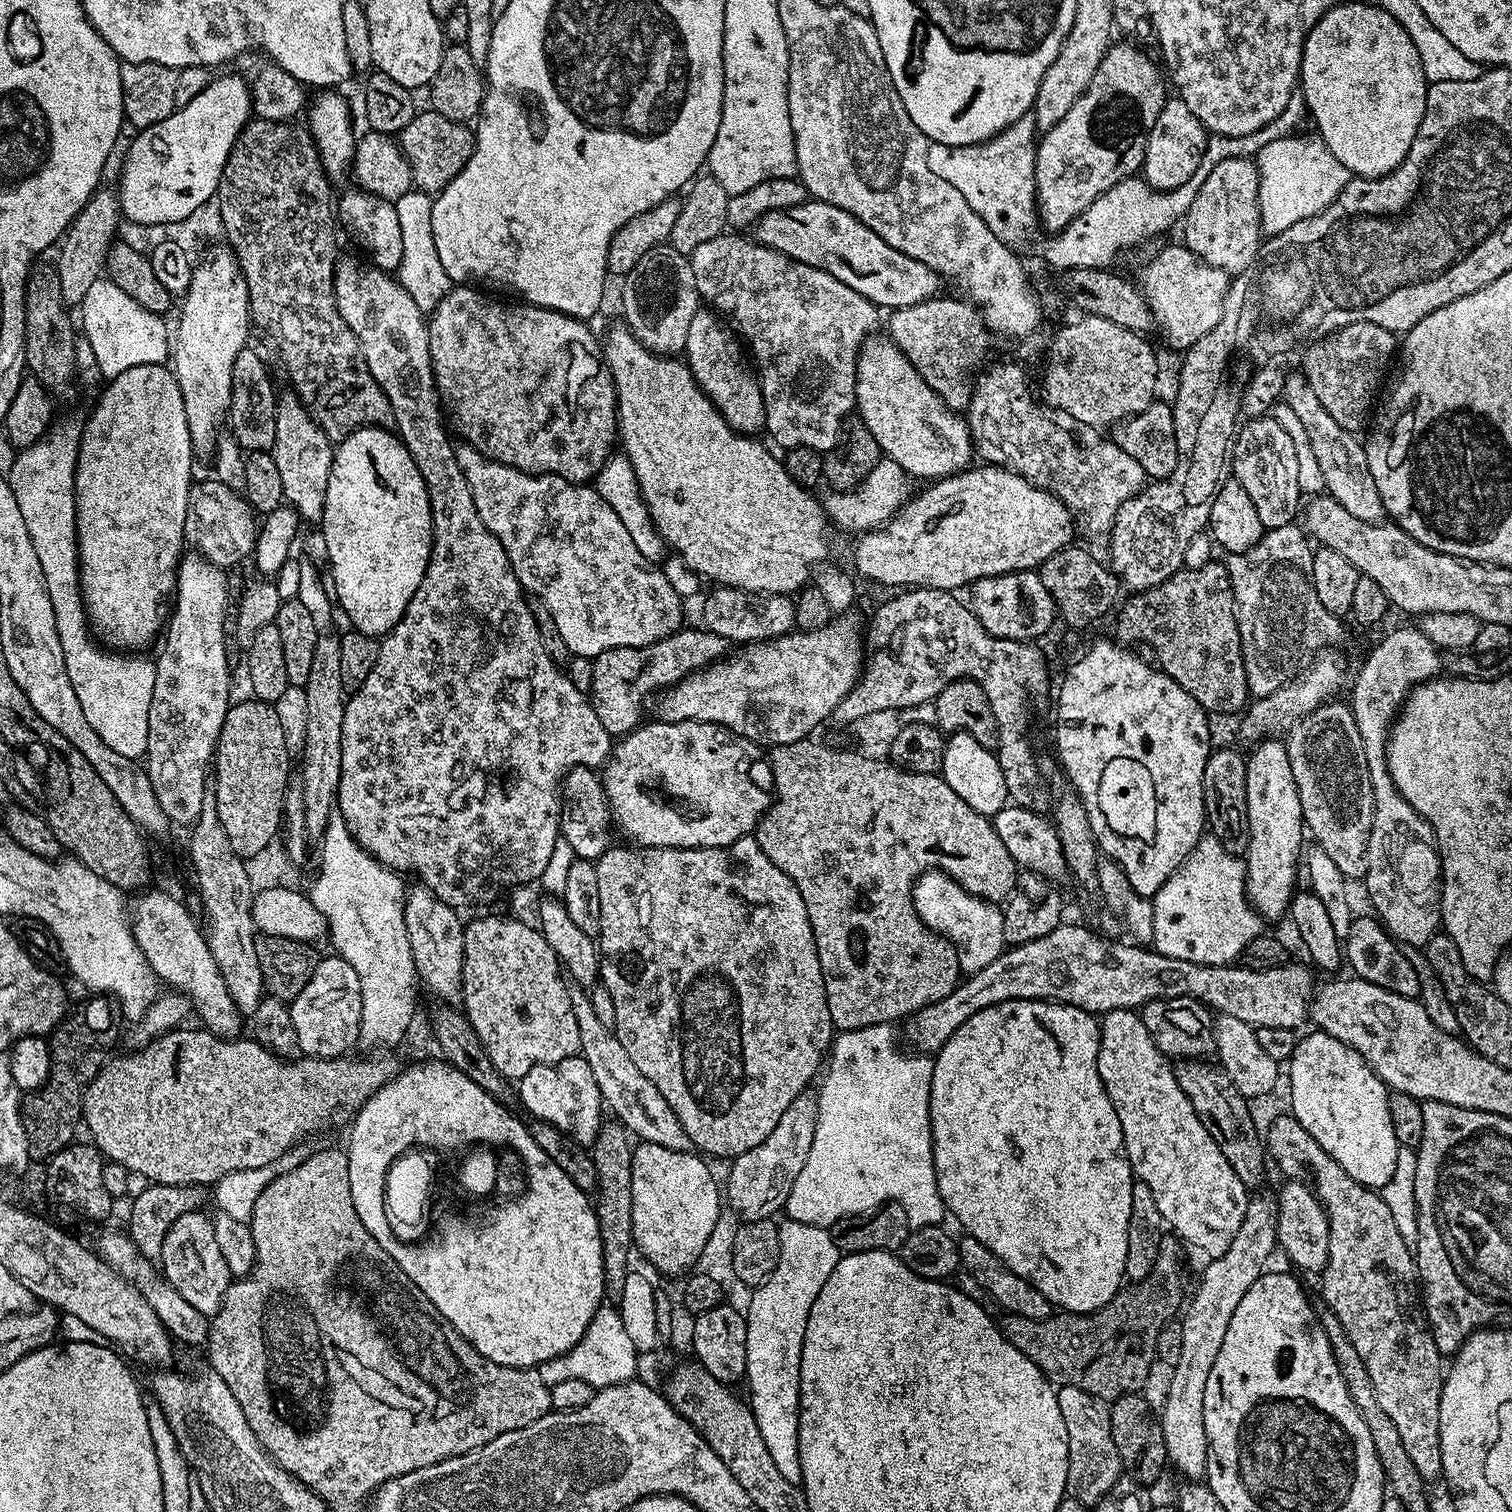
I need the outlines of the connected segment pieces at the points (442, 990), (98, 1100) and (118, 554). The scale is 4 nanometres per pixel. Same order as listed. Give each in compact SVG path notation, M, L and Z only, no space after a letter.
M416 884L407 891L404 900L406 930L417 977L426 980L429 988L445 1005L455 1005L464 991L464 929L461 913L451 904L442 902L424 885Z
M180 1026L175 1031L167 1032L145 1043L145 1048L141 1052L134 1053L133 1056L124 1056L121 1060L113 1059L105 1063L95 1078L88 1083L88 1089L84 1091L82 1124L85 1129L88 1127L88 1132L92 1135L89 1136L91 1143L95 1144L109 1161L121 1164L129 1172L146 1174L149 1182L154 1184L212 1186L226 1174L234 1174L234 1170L250 1170L273 1164L275 1160L282 1158L301 1143L300 1136L312 1136L315 1132L322 1131L323 1128L336 1128L339 1124L347 1125L355 1117L359 1108L398 1072L398 1066L388 1057L388 1054L377 1055L380 1056L377 1060L371 1060L368 1056L362 1057L361 1060L351 1060L351 1055L348 1054L329 1056L327 1059L319 1056L281 1059L270 1050L264 1049L256 1039L224 1039L200 1026L186 1027Z
M164 364L130 366L130 370L122 370L122 374L111 377L105 384L108 385L105 386L100 401L93 406L88 420L83 421L84 433L80 439L80 449L76 459L76 545L80 555L80 590L84 594L87 623L93 633L97 632L101 636L99 639L105 645L115 646L120 650L144 650L156 635L156 639L161 635L170 612L170 605L176 595L176 574L180 571L180 561L185 555L184 527L188 495L194 483L192 476L194 453L190 442L190 426L186 422L186 406L182 402L182 390L175 376L172 375L171 367Z

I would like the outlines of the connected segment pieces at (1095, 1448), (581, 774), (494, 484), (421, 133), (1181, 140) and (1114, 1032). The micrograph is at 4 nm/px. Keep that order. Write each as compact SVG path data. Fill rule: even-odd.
M1078 1386L1056 1388L1058 1410L1062 1410L1062 1422L1066 1422L1068 1439L1068 1490L1067 1495L1079 1504L1094 1506L1118 1482L1122 1475L1118 1449L1111 1434L1109 1405L1096 1395L1078 1390Z
M569 768L562 776L560 798L560 835L582 860L599 860L600 855L613 843L614 817L608 805L603 779L595 768Z
M467 442L461 443L461 445L456 448L458 466L462 466L462 470L466 474L466 482L470 486L470 494L474 494L474 506L478 510L478 518L482 518L486 530L490 534L494 534L494 538L498 538L498 542L502 542L502 550L506 550L506 558L510 558L510 566L514 570L521 588L524 589L525 593L541 600L546 606L546 610L550 610L550 615L558 626L558 634L562 634L562 639L566 641L568 651L573 657L589 656L594 658L611 648L650 646L654 642L664 640L667 636L672 636L675 632L681 631L682 625L685 623L685 621L683 622L684 608L680 605L683 604L682 597L676 593L674 586L670 586L670 582L666 582L666 574L663 567L648 561L642 556L637 546L634 546L634 541L630 538L630 533L626 530L625 523L618 518L614 510L610 508L609 503L599 496L595 487L589 486L587 483L573 484L572 481L566 478L551 476L548 472L539 474L523 472L505 464L499 464L496 460L488 459L477 448L472 447Z
M431 108L419 111L398 134L399 147L409 165L413 185L429 194L438 194L460 173L476 149L476 137L467 123L451 120Z
M1179 98L1165 99L1162 110L1158 110L1154 130L1148 135L1142 179L1158 192L1169 192L1182 186L1198 167L1200 156L1207 150L1209 135L1202 122L1190 114L1186 102Z
M1131 1008L1110 1010L1103 1013L1099 1025L1098 1074L1118 1114L1124 1153L1128 1155L1133 1177L1139 1183L1150 1186L1150 1194L1154 1194L1158 1214L1162 1214L1167 1227L1173 1233L1183 1232L1180 1240L1185 1245L1193 1244L1198 1251L1205 1252L1205 1257L1208 1258L1226 1254L1226 1246L1234 1242L1234 1234L1238 1234L1238 1226L1242 1226L1242 1218L1250 1199L1249 1189L1245 1188L1238 1174L1230 1170L1230 1162L1222 1158L1218 1142L1214 1142L1214 1138L1206 1134L1206 1126L1198 1122L1194 1106L1190 1106L1186 1094L1182 1094L1182 1086L1178 1086L1169 1057L1160 1052L1154 1038L1150 1038L1141 1013Z

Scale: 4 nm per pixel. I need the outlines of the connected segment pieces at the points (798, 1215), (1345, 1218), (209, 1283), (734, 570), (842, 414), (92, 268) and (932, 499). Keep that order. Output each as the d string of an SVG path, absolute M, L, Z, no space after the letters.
M871 1024L865 1028L855 1028L849 1032L840 1032L832 1041L832 1047L830 1049L830 1055L826 1060L826 1072L828 1068L828 1077L824 1081L821 1079L820 1092L816 1096L816 1125L814 1126L814 1142L810 1142L810 1154L806 1154L806 1166L802 1166L802 1171L798 1173L798 1178L794 1178L794 1186L790 1190L788 1195L788 1201L784 1203L783 1211L786 1213L787 1219L797 1220L798 1222L806 1222L807 1224L813 1224L819 1228L828 1228L834 1222L838 1222L842 1218L847 1216L861 1216L864 1212L873 1212L874 1209L880 1207L882 1204L900 1204L902 1210L906 1210L906 1218L908 1219L909 1229L915 1230L917 1228L931 1228L933 1226L940 1226L945 1223L944 1216L946 1217L946 1209L944 1206L944 1200L940 1197L940 1191L938 1190L938 1178L936 1177L936 1171L934 1170L934 1154L932 1153L932 1119L930 1118L930 1082L932 1081L932 1061L933 1057L928 1054L915 1054L911 1056L908 1052L903 1052L900 1049L900 1044L896 1041L895 1027L892 1024Z
M1285 1114L1266 1128L1266 1152L1272 1160L1288 1175L1289 1181L1306 1184L1315 1193L1328 1214L1328 1256L1327 1266L1320 1274L1322 1279L1322 1296L1327 1311L1333 1312L1346 1330L1351 1345L1358 1354L1362 1354L1366 1372L1374 1386L1374 1394L1378 1406L1386 1410L1386 1418L1394 1422L1398 1429L1398 1438L1402 1438L1402 1446L1406 1446L1406 1455L1414 1462L1414 1470L1426 1482L1441 1479L1442 1450L1440 1449L1440 1395L1444 1385L1444 1361L1442 1353L1433 1339L1424 1333L1424 1323L1414 1310L1414 1294L1412 1285L1412 1264L1401 1244L1402 1234L1398 1234L1398 1225L1394 1223L1389 1208L1386 1207L1383 1195L1379 1191L1367 1188L1364 1184L1354 1182L1314 1138L1303 1128L1295 1116Z
M200 1210L187 1212L174 1222L174 1226L170 1226L158 1260L164 1279L174 1286L174 1290L178 1290L194 1310L211 1318L220 1311L220 1303L228 1292L229 1284L233 1283L234 1275L227 1268L227 1260L219 1249L213 1221L202 1213Z
M617 322L608 332L608 337L602 340L602 359L608 365L612 375L612 381L616 387L616 426L618 429L618 444L623 455L627 456L637 476L641 497L648 507L649 516L658 534L665 541L668 548L675 555L681 556L684 564L691 572L697 572L705 581L726 588L741 588L747 592L759 592L765 596L787 596L796 594L809 583L808 575L812 567L819 560L828 556L828 528L830 521L823 503L815 500L813 493L794 480L784 467L784 461L780 456L776 457L771 452L773 449L767 443L756 440L755 435L736 432L722 418L722 414L710 402L708 395L698 386L694 374L688 368L687 363L680 358L658 356L649 348L644 348L642 342L628 329L627 324Z
M721 234L710 238L710 242L702 242L702 246L698 246L698 250L690 253L692 269L694 270L694 282L698 282L698 294L700 295L701 301L709 309L719 313L735 329L739 339L750 349L750 356L754 361L755 371L760 377L760 389L762 390L764 409L766 410L764 428L766 432L772 435L773 441L771 440L771 443L773 445L781 444L784 450L794 447L812 447L820 453L829 452L835 446L836 439L840 437L841 424L849 419L850 413L856 406L856 359L865 340L877 331L878 326L872 322L872 312L877 307L875 304L870 303L870 301L864 304L866 298L860 300L862 294L852 296L852 292L848 292L850 286L840 288L840 282L836 284L838 278L834 278L830 274L820 276L822 270L818 270L814 266L806 267L802 262L798 262L778 250L767 248L764 244L756 243L755 239L748 238L748 240L743 240L740 236L728 235Z
M107 186L95 192L83 210L73 218L71 226L58 244L60 257L55 257L54 260L58 278L62 282L62 298L65 304L79 306L82 298L86 298L90 291L90 286L94 286L94 282L105 275L109 248L117 239L121 221L120 197Z
M980 466L984 468L969 467L967 470L959 472L957 476L945 476L943 480L937 480L925 490L921 496L913 495L907 501L903 508L887 521L883 526L871 531L865 532L859 537L856 544L856 568L868 580L873 580L876 584L885 584L888 590L904 590L909 588L937 588L938 590L960 590L956 588L967 589L976 583L977 580L987 576L1005 576L1007 572L1027 572L1029 570L1039 569L1050 554L1058 550L1069 547L1073 543L1072 532L1074 533L1074 521L1072 513L1069 512L1066 505L1059 500L1052 492L1047 492L1045 488L1040 488L1037 484L1032 484L1026 478L1022 478L1018 473L1012 472L1008 468L998 468L995 466Z

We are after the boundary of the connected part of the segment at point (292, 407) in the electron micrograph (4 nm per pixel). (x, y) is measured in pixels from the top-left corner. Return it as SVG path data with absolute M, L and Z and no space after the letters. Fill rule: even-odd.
M295 394L281 395L276 402L276 437L270 449L282 478L284 499L301 521L319 525L324 519L326 486L332 469L333 441L320 429L311 411Z

